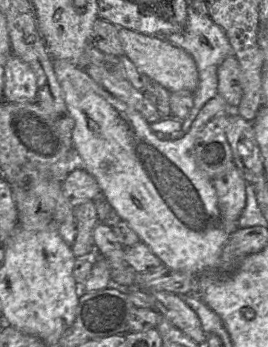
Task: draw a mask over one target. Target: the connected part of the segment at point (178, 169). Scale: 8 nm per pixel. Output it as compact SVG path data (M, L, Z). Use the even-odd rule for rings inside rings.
M63 59L52 62L66 108L74 120L72 141L78 153L77 164L95 178L110 206L166 267L191 274L215 267L231 233L220 213L212 180L196 164L193 145L197 133L209 120L230 110L225 100L218 94L208 100L183 137L161 139L139 112L103 89L75 63Z

